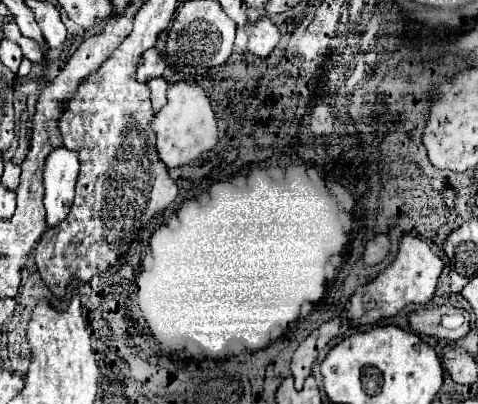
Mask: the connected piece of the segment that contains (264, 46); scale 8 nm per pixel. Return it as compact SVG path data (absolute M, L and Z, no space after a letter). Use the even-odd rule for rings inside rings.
M262 17L262 21L258 21L258 25L252 27L250 23L246 23L244 29L250 31L250 45L248 45L248 49L260 59L270 57L270 53L276 49L278 41L280 41L278 27L272 25L272 21L268 17Z

